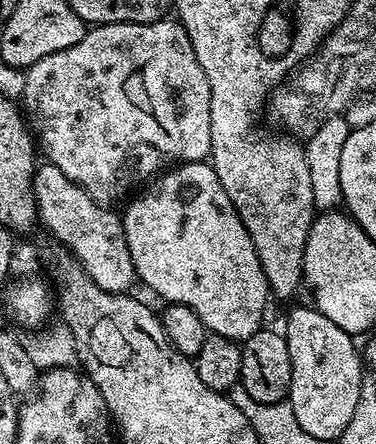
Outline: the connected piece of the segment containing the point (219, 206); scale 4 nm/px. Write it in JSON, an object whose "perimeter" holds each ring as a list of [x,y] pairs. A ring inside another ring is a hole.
{"perimeter":[[[183,162],[168,167],[127,206],[121,212],[125,242],[129,246],[129,258],[133,258],[136,277],[142,283],[144,280],[167,304],[189,306],[189,310],[201,318],[208,333],[242,342],[259,331],[264,323],[263,307],[269,301],[267,279],[249,238],[249,230],[245,230],[233,202],[229,202],[229,194],[225,194],[225,186],[221,186],[210,163]]]}

